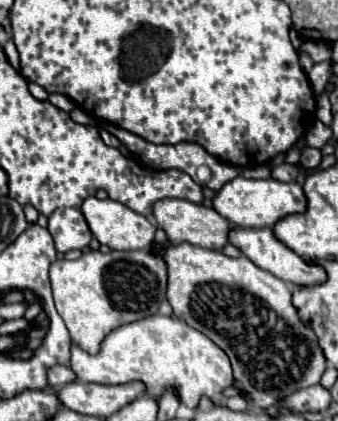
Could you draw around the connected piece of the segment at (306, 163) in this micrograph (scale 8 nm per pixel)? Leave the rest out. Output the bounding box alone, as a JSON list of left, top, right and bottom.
[300,148,322,170]

